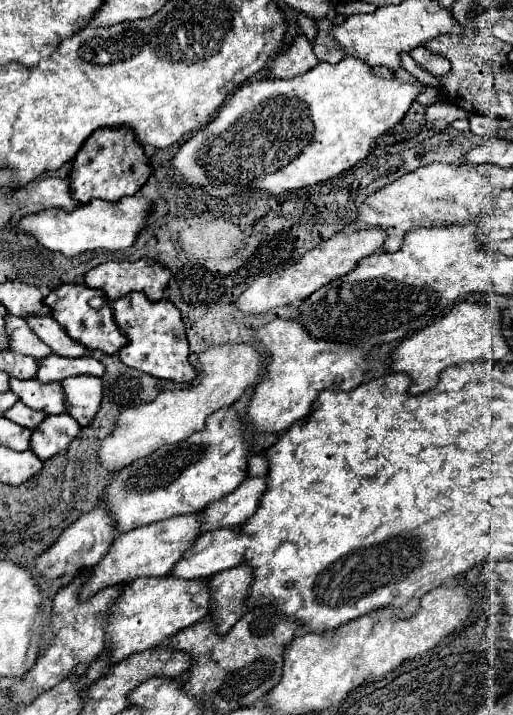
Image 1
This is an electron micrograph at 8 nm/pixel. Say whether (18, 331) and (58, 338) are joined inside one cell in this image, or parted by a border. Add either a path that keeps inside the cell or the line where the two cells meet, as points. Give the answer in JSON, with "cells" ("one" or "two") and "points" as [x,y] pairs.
{"cells":"two","points":[[26,318],[32,333],[35,333],[36,337],[39,337],[40,341],[43,341],[44,345],[47,345],[48,349],[52,350],[52,353]]}

